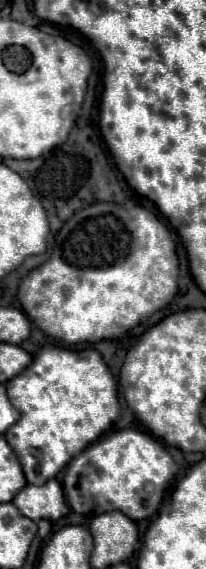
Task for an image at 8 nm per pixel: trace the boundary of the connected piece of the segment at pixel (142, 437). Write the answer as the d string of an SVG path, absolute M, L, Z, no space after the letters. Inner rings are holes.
M119 430L99 438L75 456L63 476L63 490L71 508L79 514L95 516L119 510L131 520L143 520L157 512L163 492L173 480L175 462L157 438L145 430Z

